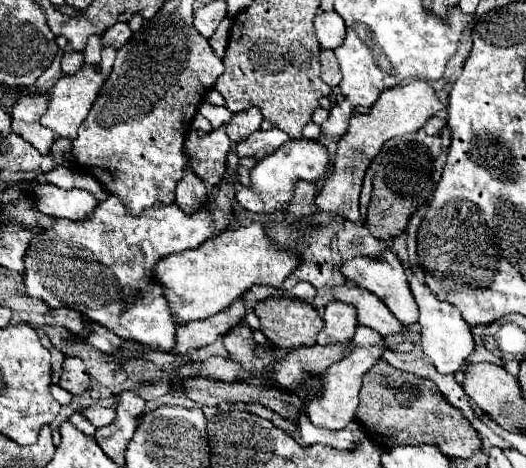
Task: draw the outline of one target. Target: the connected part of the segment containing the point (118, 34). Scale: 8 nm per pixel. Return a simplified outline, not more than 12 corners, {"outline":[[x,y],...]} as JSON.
{"outline":[[118,22],[104,32],[102,48],[118,48],[130,36],[128,24]]}

